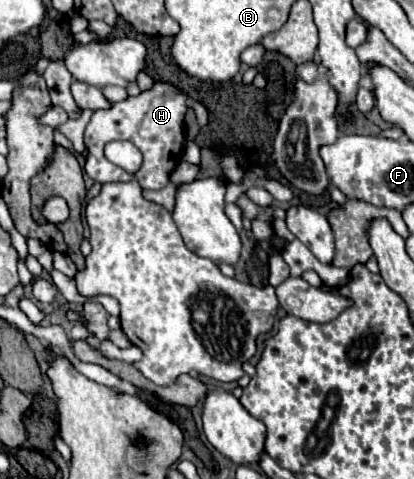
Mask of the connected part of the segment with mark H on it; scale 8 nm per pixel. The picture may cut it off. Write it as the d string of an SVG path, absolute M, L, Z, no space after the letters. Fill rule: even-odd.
M154 82L150 90L140 92L138 96L128 96L122 102L112 102L106 110L96 110L86 126L84 142L86 142L86 174L100 182L128 182L138 180L144 190L160 190L166 186L170 172L182 158L184 146L184 116L186 116L186 94L170 82ZM110 140L128 140L132 142L144 156L138 172L130 174L120 166L112 164L104 156L104 146Z

